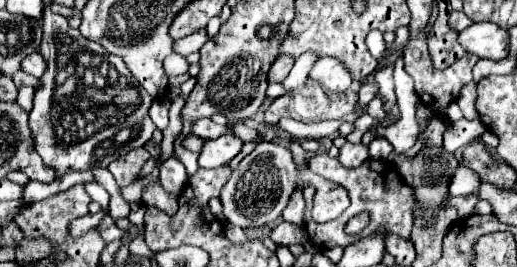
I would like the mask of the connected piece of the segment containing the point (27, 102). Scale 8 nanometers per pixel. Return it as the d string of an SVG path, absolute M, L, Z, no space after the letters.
M22 86L18 88L18 97L17 102L26 110L27 112L30 112L33 108L33 99L35 90L33 90L33 87L29 86Z

